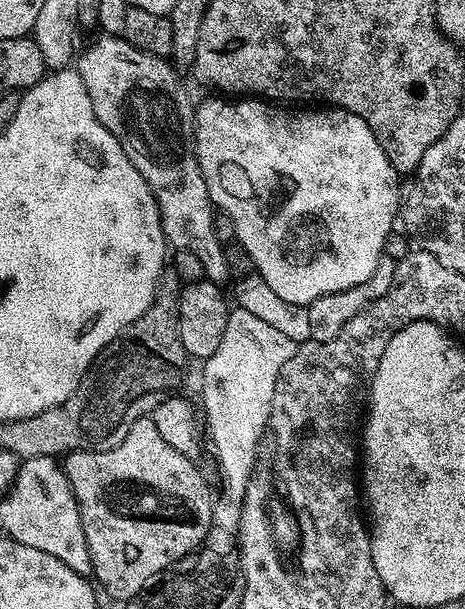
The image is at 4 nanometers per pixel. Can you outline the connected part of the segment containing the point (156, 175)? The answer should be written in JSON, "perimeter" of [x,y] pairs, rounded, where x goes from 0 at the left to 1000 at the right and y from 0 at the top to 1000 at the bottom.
{"perimeter":[[[211,59],[211,64],[206,64],[187,82],[181,84],[178,89],[174,84],[163,95],[163,118],[181,131],[189,151],[198,158],[202,176],[206,177],[206,190],[234,210],[241,217],[241,223],[249,223],[258,230],[258,236],[267,243],[275,263],[284,263],[284,269],[297,278],[301,289],[310,289],[318,309],[327,309],[327,322],[344,342],[344,361],[348,363],[353,388],[357,389],[359,399],[383,411],[413,414],[413,420],[422,420],[428,433],[434,437],[434,450],[441,452],[449,461],[477,466],[484,465],[484,456],[492,458],[497,455],[497,448],[490,440],[482,399],[469,392],[465,381],[460,379],[465,340],[460,333],[452,330],[447,302],[439,296],[439,282],[430,282],[430,269],[426,268],[426,258],[417,248],[417,184],[422,174],[415,166],[409,169],[409,161],[400,156],[400,148],[391,143],[391,135],[383,130],[383,122],[372,112],[376,113],[359,97],[338,95],[318,85],[301,85],[290,76],[280,69],[273,69],[271,64],[260,59]]]}

